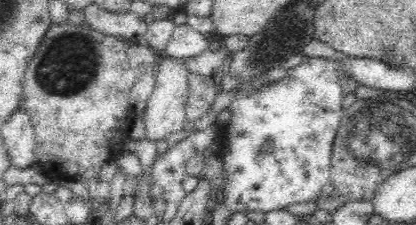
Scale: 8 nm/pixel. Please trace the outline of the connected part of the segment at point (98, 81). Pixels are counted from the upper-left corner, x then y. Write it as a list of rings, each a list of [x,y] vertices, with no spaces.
[[[69,22],[62,25],[51,24],[49,29],[43,34],[43,39],[30,59],[27,71],[24,75],[23,93],[21,95],[19,108],[27,111],[31,122],[33,122],[34,133],[36,136],[35,163],[37,167],[41,167],[49,180],[60,181],[73,179],[81,181],[89,191],[90,197],[96,201],[97,205],[103,204],[103,201],[109,201],[111,198],[111,190],[108,183],[99,182],[96,178],[100,172],[101,166],[105,162],[113,162],[123,153],[123,145],[125,139],[130,136],[133,111],[131,110],[131,102],[129,102],[129,93],[136,82],[136,73],[130,66],[127,51],[131,46],[126,40],[121,40],[113,35],[103,34],[91,26],[79,26]]]

